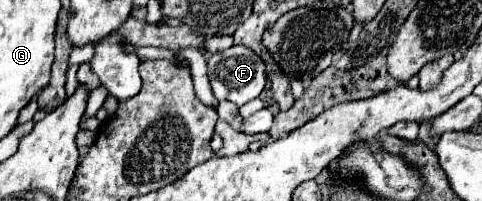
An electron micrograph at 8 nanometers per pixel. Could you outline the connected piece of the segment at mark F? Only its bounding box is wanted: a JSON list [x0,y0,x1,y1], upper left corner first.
[207,45,267,105]

